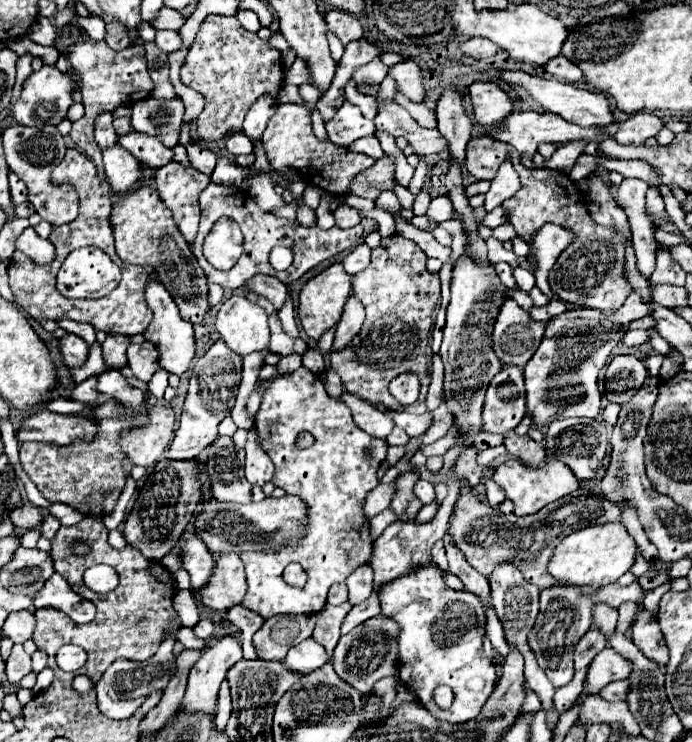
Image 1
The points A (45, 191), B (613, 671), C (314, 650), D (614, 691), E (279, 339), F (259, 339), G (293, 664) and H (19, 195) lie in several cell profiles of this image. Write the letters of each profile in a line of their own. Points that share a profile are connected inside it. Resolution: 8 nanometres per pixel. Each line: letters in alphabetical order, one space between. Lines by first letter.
A
B
C G
D
E
F
H

